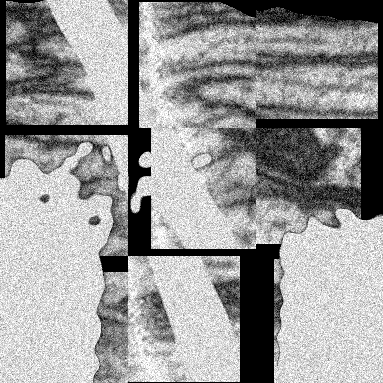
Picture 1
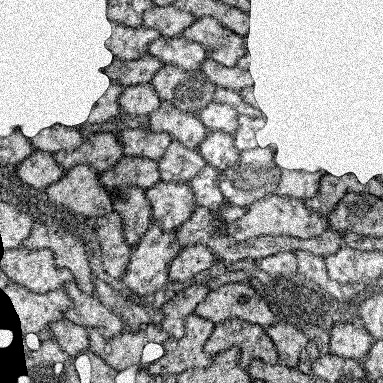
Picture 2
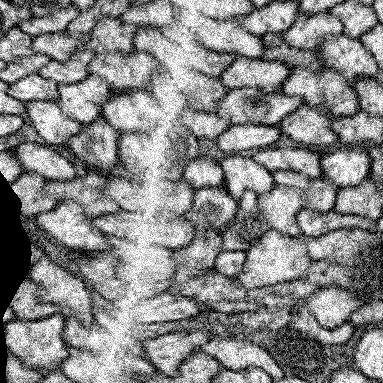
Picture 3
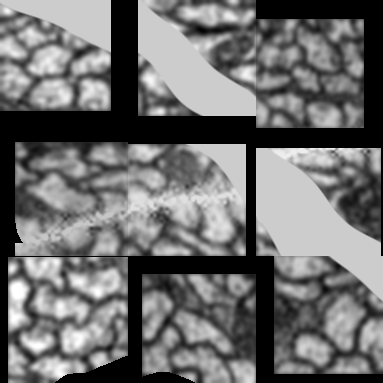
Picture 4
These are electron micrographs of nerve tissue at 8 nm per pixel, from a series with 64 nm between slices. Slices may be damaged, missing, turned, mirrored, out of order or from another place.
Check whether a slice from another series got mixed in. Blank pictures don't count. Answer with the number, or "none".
1

